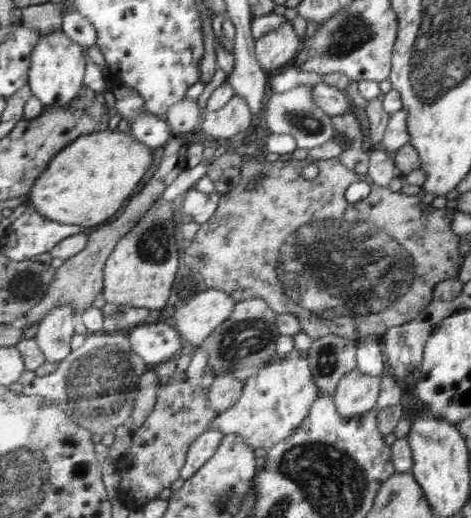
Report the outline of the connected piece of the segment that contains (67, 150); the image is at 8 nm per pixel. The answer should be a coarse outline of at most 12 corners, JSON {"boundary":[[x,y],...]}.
{"boundary":[[110,128],[64,147],[28,204],[46,218],[112,218],[154,162]]}

